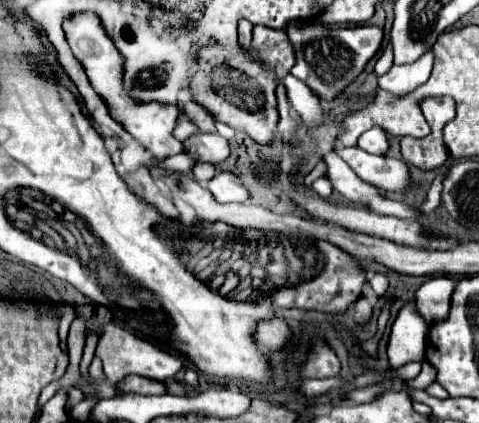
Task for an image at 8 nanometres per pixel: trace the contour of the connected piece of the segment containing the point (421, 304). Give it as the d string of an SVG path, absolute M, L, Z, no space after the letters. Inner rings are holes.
M438 275L422 283L422 287L416 291L416 307L420 315L426 319L428 327L448 315L452 289L454 289L454 281L446 275Z

